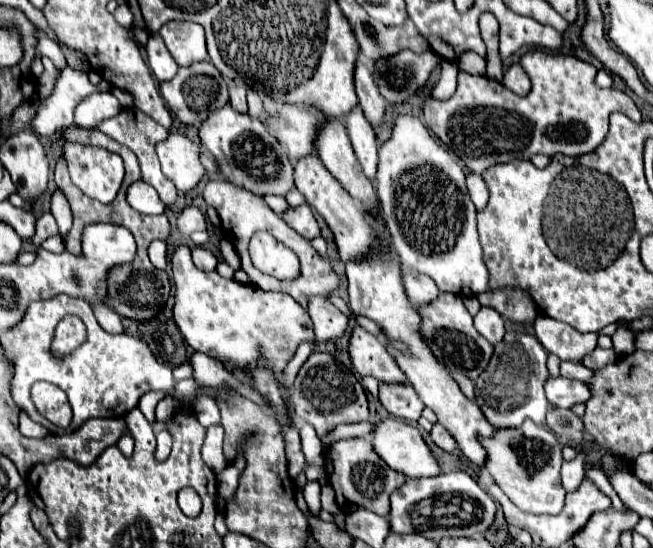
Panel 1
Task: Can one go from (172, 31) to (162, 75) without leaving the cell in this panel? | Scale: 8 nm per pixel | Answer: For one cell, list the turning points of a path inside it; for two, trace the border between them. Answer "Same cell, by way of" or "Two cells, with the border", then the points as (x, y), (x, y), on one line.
Two cells, with the border (159, 33), (164, 40), (167, 50), (169, 50), (171, 56), (173, 56), (175, 62), (180, 67)

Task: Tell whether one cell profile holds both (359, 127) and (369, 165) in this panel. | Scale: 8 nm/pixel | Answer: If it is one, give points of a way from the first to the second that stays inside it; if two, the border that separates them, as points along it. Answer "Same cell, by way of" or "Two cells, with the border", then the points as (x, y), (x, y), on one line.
Same cell, by way of (371, 161)

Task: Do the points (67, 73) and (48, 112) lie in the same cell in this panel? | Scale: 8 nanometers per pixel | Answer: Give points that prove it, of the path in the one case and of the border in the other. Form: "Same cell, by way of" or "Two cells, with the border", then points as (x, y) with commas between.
Same cell, by way of (64, 94)

